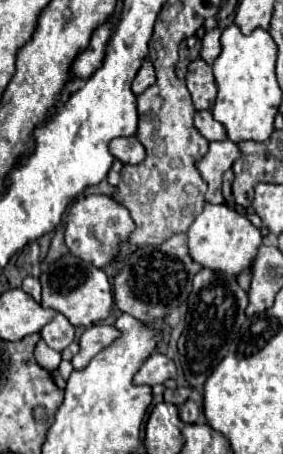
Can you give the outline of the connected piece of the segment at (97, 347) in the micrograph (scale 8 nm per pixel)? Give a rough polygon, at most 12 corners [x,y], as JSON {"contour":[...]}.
{"contour":[[89,326],[71,364],[81,370],[119,336],[115,326]]}

